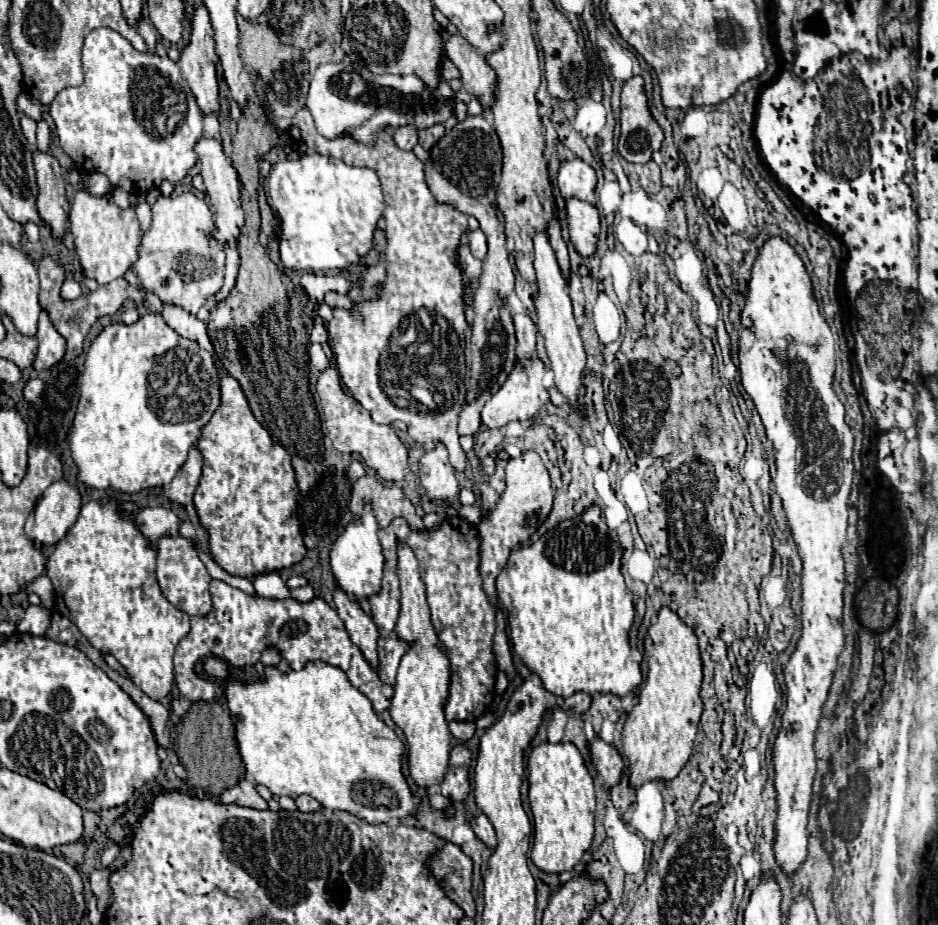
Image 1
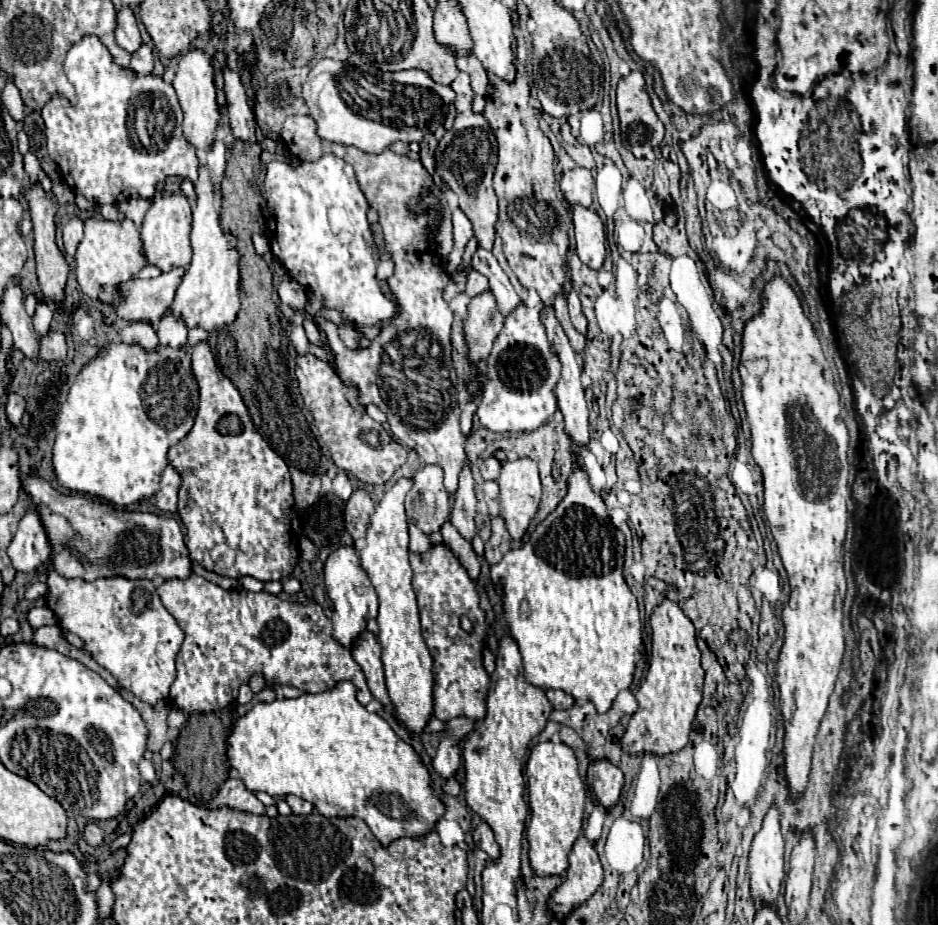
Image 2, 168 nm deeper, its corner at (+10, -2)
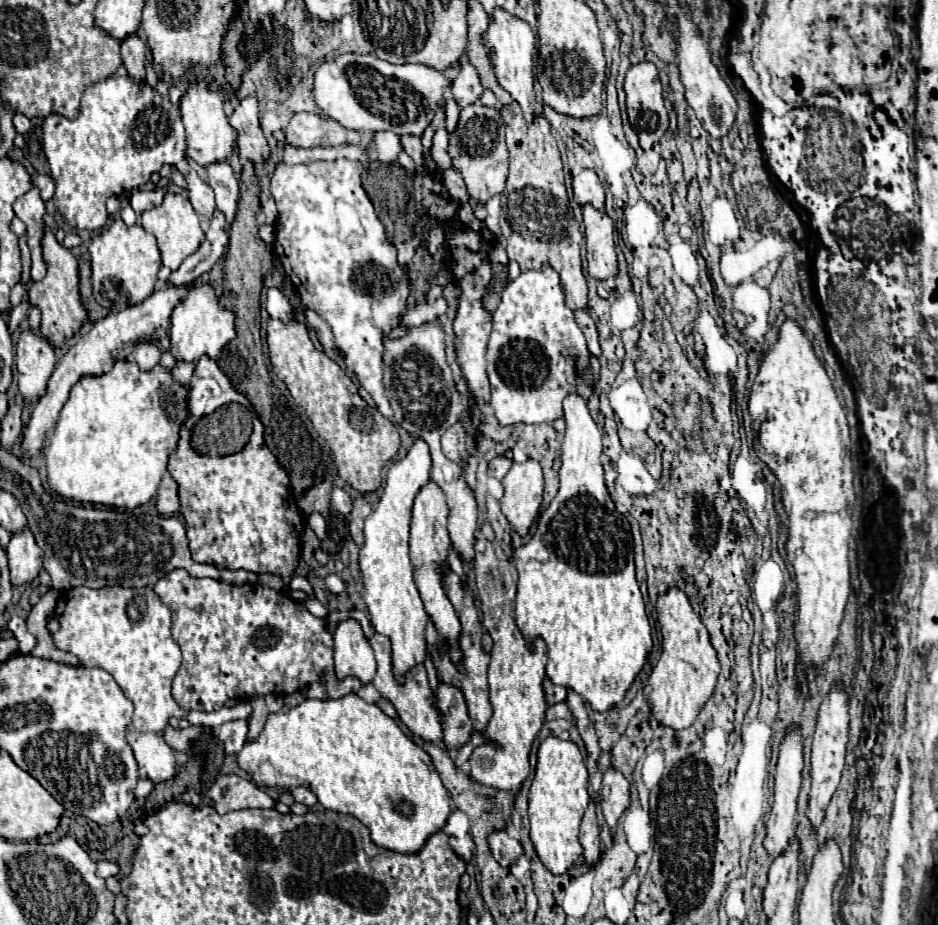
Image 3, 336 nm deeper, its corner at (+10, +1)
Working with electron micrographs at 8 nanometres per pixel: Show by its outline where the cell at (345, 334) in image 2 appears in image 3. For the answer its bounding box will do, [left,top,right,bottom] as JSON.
[270,158,410,418]

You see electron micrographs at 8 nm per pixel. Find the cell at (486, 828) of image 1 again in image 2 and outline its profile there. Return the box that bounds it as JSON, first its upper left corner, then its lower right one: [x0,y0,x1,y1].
[472,823,500,859]

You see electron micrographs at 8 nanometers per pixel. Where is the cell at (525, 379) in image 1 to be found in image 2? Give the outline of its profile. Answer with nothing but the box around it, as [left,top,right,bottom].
[476,305,560,433]

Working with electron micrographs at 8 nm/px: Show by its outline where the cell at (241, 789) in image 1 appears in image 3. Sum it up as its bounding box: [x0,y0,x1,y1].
[206,774,274,814]

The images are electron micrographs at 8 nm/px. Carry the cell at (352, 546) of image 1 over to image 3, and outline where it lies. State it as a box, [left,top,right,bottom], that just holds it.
[334,620,374,684]

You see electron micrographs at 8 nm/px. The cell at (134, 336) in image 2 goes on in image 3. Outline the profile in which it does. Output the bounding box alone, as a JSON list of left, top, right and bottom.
[132,344,162,372]

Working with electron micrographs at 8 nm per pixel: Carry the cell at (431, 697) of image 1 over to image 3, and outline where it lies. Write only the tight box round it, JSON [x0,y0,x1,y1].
[360,438,432,682]

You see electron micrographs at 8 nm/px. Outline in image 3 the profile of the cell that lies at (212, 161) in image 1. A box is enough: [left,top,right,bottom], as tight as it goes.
[170,282,236,362]

